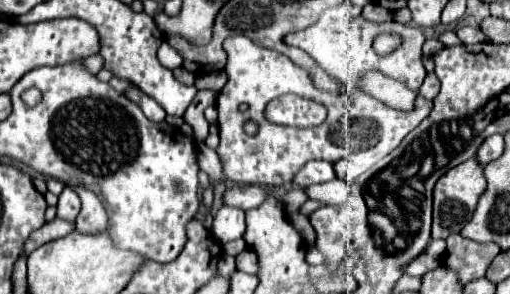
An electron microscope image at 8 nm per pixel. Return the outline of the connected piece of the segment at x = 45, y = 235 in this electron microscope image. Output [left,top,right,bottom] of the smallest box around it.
[25,217,75,257]

